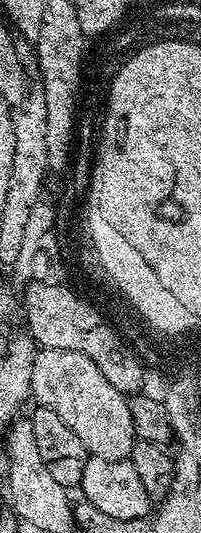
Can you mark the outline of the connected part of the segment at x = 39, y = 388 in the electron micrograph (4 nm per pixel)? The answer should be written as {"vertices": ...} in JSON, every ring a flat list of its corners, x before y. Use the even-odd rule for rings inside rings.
{"vertices":[[41,348,37,357,33,359,33,369,31,370,31,396,40,407,47,410,55,410,59,418,63,418,63,423,68,426,79,437,79,442,83,442,86,453,95,458,107,458,107,462,116,460,128,460,135,433,133,430,133,419,126,393,115,390,103,374,99,374,99,366,91,362,83,354,75,350,51,350]]}

